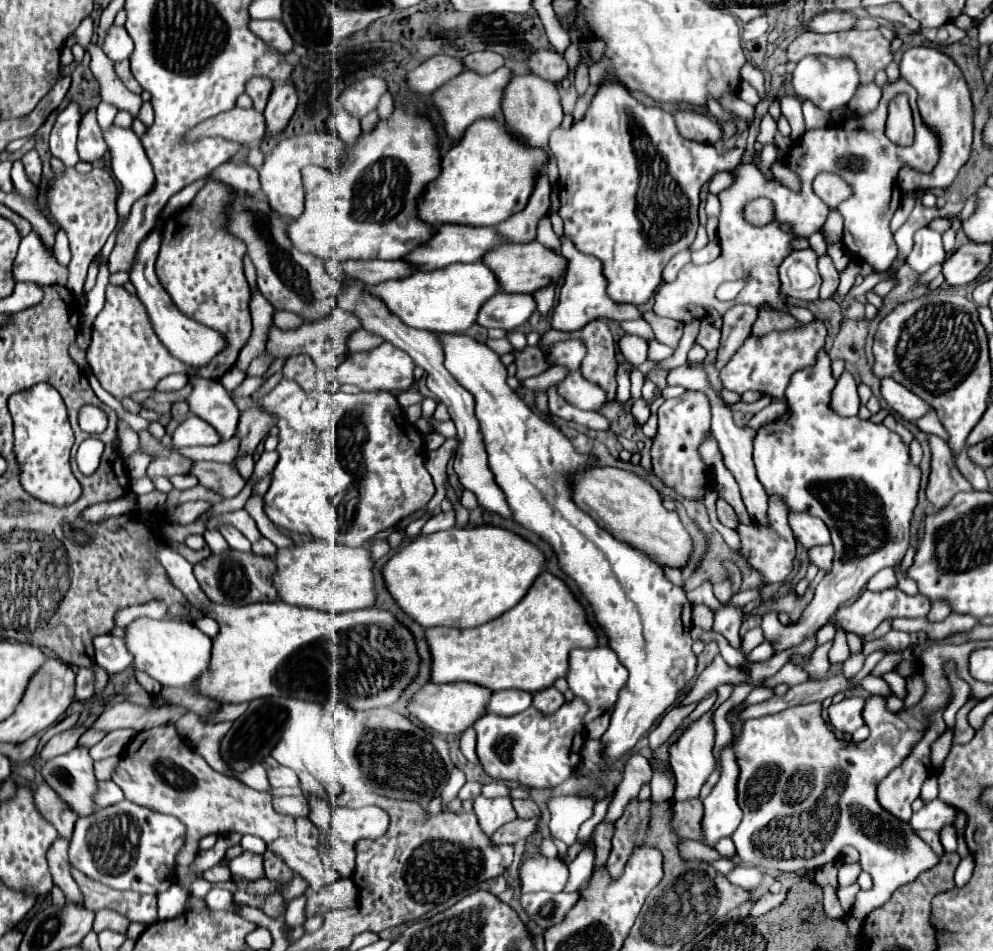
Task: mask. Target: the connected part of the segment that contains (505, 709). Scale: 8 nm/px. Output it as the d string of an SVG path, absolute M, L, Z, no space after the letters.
M508 689L508 691L496 691L490 699L490 711L498 715L514 715L532 705L532 693L522 689Z

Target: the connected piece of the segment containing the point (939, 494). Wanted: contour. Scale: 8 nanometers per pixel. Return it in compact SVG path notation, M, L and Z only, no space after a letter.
M928 435L931 449L930 475L926 497L936 507L942 509L950 503L950 499L960 491L970 491L972 485L962 477L962 473L952 465L950 447L938 435Z

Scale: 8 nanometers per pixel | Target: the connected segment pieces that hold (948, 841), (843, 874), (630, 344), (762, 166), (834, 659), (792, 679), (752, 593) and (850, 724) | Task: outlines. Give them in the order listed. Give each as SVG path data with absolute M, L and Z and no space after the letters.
M944 827L940 831L940 843L946 853L956 853L956 829L954 827Z
M844 863L838 869L838 883L840 885L852 885L852 883L856 883L856 879L858 879L860 873L862 873L860 863Z
M624 335L620 341L620 349L624 349L626 361L632 361L636 365L648 361L648 343L636 335Z
M772 145L762 147L762 151L754 151L752 153L752 163L764 173L766 179L774 179L772 175L772 163L776 161L776 149Z
M838 629L836 637L834 637L834 645L828 653L828 659L830 659L830 663L844 663L848 657L850 657L850 649L846 643L846 635L842 633L842 629Z
M786 663L776 675L772 675L772 677L768 677L768 679L764 679L764 683L762 683L762 687L776 687L776 685L796 685L796 683L804 683L808 679L808 675L800 669L800 667L796 667L796 665L792 665L792 663Z
M749 589L747 591L739 591L736 593L730 601L725 603L725 605L730 606L744 606L744 603L750 603L750 601L754 601L754 599L758 599L760 597L760 591L756 591L756 589Z
M846 697L844 701L830 705L828 713L830 713L830 721L836 727L836 731L854 733L858 727L862 727L864 725L864 719L862 719L864 703L866 703L864 697Z

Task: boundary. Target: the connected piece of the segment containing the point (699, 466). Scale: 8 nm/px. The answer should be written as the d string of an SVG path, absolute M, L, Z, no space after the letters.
M686 391L680 397L666 399L658 409L658 435L651 448L654 473L676 493L698 499L704 489L710 487L710 477L706 465L698 457L698 445L702 443L706 431L710 429L710 399L700 391Z

